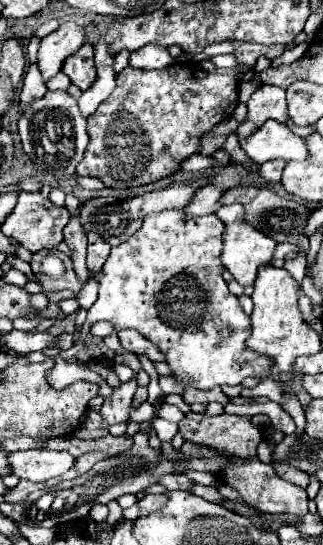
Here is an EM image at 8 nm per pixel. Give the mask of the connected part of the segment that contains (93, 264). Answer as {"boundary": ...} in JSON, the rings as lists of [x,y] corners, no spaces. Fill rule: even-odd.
{"boundary":[[[89,233],[89,247],[87,247],[87,267],[95,275],[101,271],[103,263],[107,261],[111,245],[101,239],[97,233]]]}

